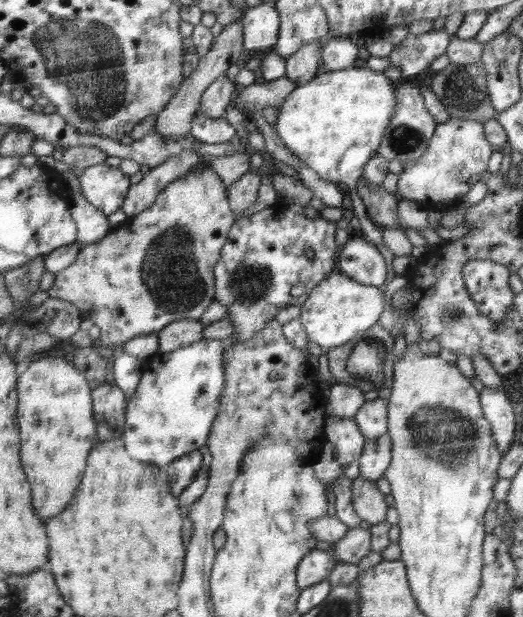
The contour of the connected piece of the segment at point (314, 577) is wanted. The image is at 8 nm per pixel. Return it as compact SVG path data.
M314 549L302 558L302 566L298 566L297 585L305 589L329 580L337 563L336 555L331 556L328 551Z

